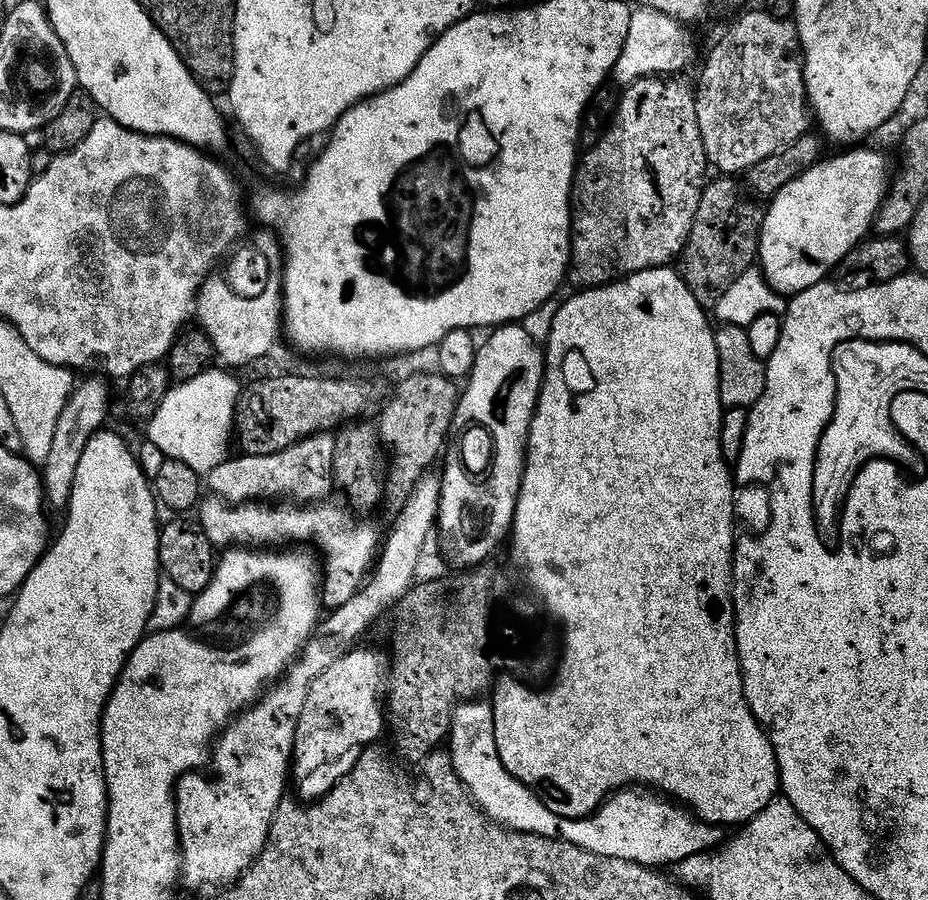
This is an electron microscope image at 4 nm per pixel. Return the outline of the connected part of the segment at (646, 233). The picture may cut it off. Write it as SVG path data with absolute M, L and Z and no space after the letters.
M653 74L650 76L643 76L638 78L633 84L627 85L623 89L624 92L621 96L618 96L618 99L614 104L614 111L611 113L610 119L607 121L606 127L603 129L601 137L598 138L598 142L592 148L583 149L582 155L576 161L576 170L572 173L572 195L570 197L570 211L572 213L572 230L570 233L570 239L568 241L568 270L566 273L567 279L569 281L573 280L576 283L576 286L580 288L595 288L598 284L611 284L614 280L621 280L623 276L629 276L635 272L641 272L647 268L663 268L665 266L671 265L673 261L679 257L680 252L684 249L684 243L686 238L690 234L690 226L694 222L694 214L698 210L698 198L702 194L704 185L706 183L706 175L704 176L704 168L709 167L708 156L704 153L704 147L702 146L702 138L700 137L700 131L698 130L698 118L696 117L696 98L691 87L688 88L683 84L682 81L678 80L680 78L665 78L660 74Z

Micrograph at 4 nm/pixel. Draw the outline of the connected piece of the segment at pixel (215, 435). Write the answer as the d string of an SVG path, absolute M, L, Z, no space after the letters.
M210 366L202 374L169 387L154 414L146 420L148 440L161 452L161 457L184 462L199 474L206 474L226 459L229 455L228 436L230 440L236 419L236 400L242 387L241 381L236 381L228 372L231 371Z

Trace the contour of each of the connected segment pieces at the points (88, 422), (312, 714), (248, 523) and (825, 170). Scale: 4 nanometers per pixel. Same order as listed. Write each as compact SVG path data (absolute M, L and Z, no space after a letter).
M88 376L81 384L79 381L69 394L66 406L62 406L62 414L58 414L54 439L50 441L50 451L46 453L42 465L44 499L49 509L67 509L74 482L74 470L78 470L78 458L82 458L82 450L86 450L86 442L90 442L93 434L105 427L104 419L108 416L107 382L109 381L104 380L99 380L96 376Z
M353 646L347 652L343 652L334 662L330 662L330 666L326 666L326 670L322 670L322 674L318 674L318 678L314 678L314 682L310 682L310 690L306 690L306 702L302 702L302 714L298 714L298 726L294 730L294 742L292 743L292 758L290 761L290 784L296 787L295 795L304 802L315 802L320 797L326 795L337 782L342 779L350 769L358 762L358 758L362 755L365 748L369 747L380 736L380 731L384 728L385 709L382 707L382 693L386 688L386 660L379 656L372 648L360 648L361 646Z
M211 494L205 495L199 501L200 520L198 527L206 534L208 541L213 546L228 544L224 546L268 546L273 540L273 545L280 546L283 540L300 540L303 536L313 536L320 543L320 548L324 551L324 560L322 556L322 604L325 609L331 610L342 606L346 598L350 598L354 593L359 592L364 584L374 561L378 556L378 545L381 543L382 536L376 533L376 528L368 520L355 520L348 512L343 512L334 505L325 503L323 506L312 506L307 512L307 507L292 506L296 508L256 508L255 503L245 502L243 504L233 504L229 501L222 500L218 496Z
M849 147L847 150L840 150L837 156L821 158L817 160L814 166L804 169L798 174L798 178L794 178L790 182L786 182L780 189L774 193L767 201L766 207L763 209L764 220L760 223L760 247L758 249L758 267L764 273L764 280L773 290L781 294L795 294L806 290L810 286L821 283L825 279L824 276L832 267L839 265L843 261L844 255L850 251L861 240L869 235L870 229L873 227L876 211L880 208L880 203L884 201L884 193L887 192L890 183L890 168L888 172L888 160L880 152L875 152L872 148L856 148Z

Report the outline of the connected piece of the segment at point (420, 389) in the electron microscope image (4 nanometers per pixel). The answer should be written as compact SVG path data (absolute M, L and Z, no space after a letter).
M436 370L412 372L401 378L397 388L395 385L391 389L390 397L379 409L378 431L381 441L385 445L392 444L392 465L388 468L388 481L382 484L382 492L388 495L393 506L399 506L408 499L416 481L425 475L427 468L424 467L435 456L437 459L441 455L450 436L457 399L458 384L455 379L449 379Z

